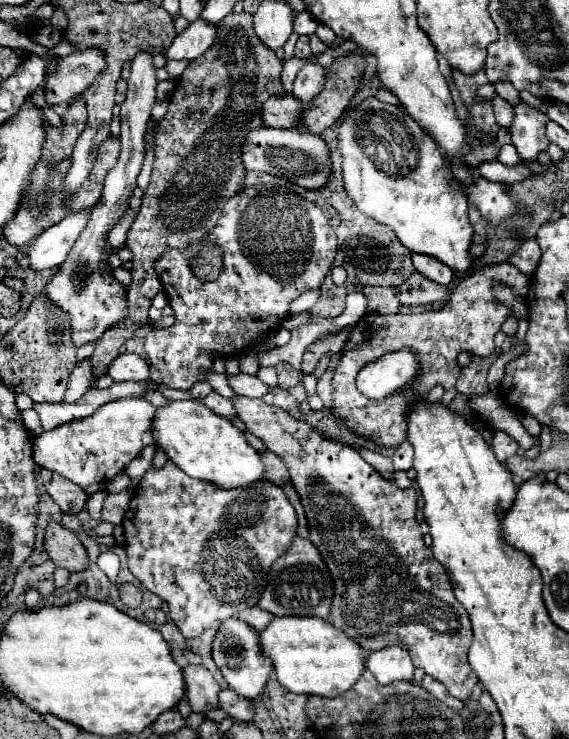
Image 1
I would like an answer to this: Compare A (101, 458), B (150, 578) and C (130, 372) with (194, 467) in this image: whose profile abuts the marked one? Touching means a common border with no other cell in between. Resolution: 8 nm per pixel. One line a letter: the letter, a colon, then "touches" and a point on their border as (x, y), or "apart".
A: touches (152, 426)
B: touches (209, 481)
C: apart

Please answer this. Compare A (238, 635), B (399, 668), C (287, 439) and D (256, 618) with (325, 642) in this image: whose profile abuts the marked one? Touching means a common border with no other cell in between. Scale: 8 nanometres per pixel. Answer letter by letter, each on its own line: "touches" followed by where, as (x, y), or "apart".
A: touches (263, 652)
B: touches (366, 661)
C: touches (348, 635)
D: touches (267, 625)

